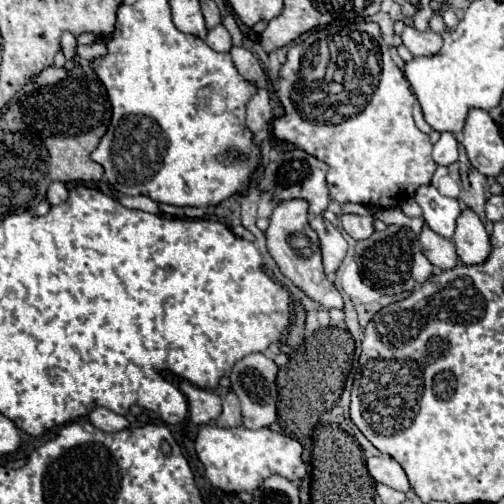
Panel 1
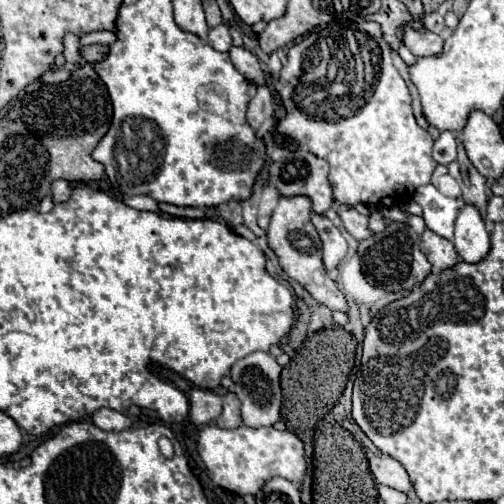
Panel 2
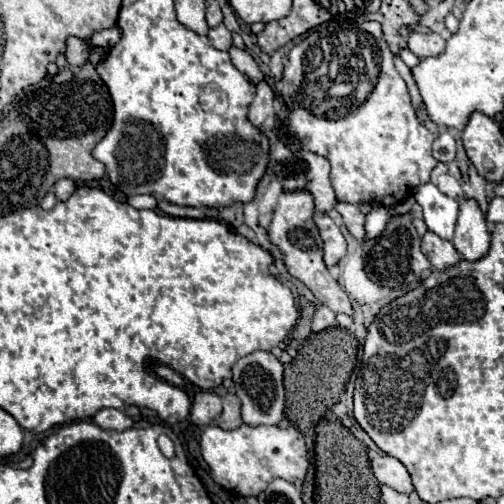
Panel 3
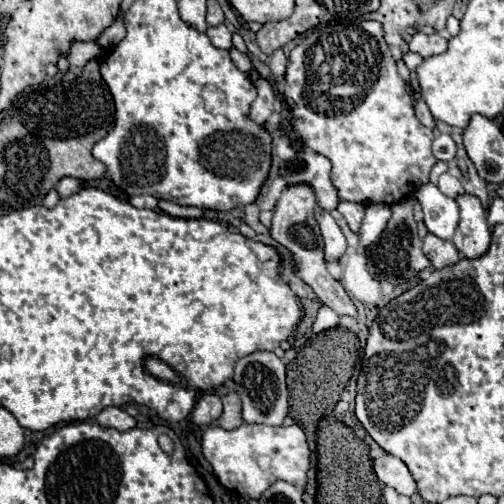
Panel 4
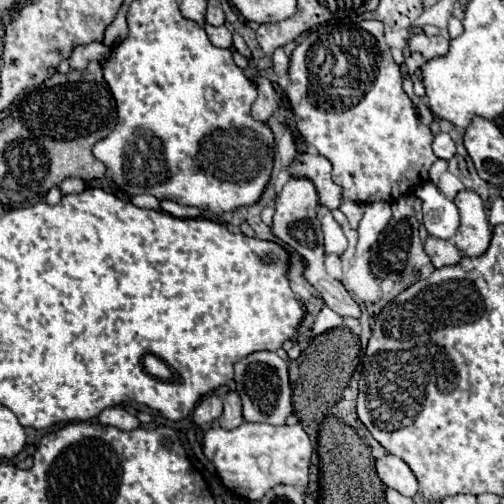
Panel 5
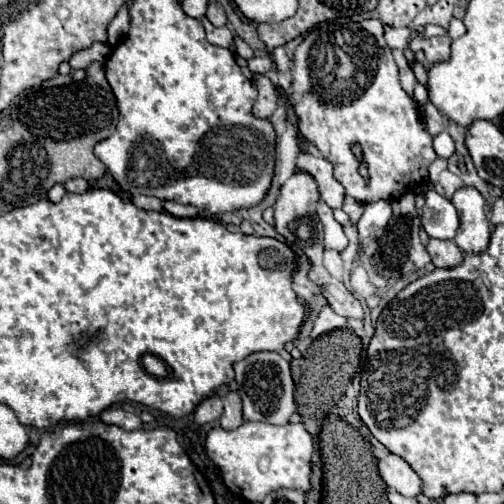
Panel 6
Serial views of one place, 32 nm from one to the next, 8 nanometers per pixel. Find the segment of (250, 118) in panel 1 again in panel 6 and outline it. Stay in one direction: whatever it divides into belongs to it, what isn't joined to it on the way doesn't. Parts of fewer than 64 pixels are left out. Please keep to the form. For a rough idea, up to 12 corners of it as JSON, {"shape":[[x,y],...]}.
{"shape":[[256,74],[258,98],[252,114],[270,118],[278,106],[276,88],[268,76]]}

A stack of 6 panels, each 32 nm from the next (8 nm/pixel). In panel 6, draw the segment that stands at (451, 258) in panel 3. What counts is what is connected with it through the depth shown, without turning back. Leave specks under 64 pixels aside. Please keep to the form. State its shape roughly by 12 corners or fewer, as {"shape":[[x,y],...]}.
{"shape":[[430,238],[426,250],[436,268],[454,268],[464,260],[450,240]]}

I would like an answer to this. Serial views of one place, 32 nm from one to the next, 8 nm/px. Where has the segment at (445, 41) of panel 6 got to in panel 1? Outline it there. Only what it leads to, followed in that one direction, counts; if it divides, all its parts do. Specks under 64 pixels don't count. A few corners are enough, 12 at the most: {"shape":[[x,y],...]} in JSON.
{"shape":[[404,28],[402,42],[414,56],[434,56],[442,36]]}

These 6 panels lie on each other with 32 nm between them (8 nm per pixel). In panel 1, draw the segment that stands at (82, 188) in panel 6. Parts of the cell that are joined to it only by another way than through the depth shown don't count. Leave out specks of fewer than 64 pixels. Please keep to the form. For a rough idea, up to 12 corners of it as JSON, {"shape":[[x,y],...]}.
{"shape":[[52,182],[48,200],[52,206],[68,198],[64,182]]}

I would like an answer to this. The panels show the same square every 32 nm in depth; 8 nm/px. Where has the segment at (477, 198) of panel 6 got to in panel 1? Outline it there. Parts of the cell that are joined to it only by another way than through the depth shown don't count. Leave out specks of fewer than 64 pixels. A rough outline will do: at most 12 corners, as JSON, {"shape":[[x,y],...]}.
{"shape":[[472,208],[456,220],[452,238],[464,264],[490,254],[490,236]]}

